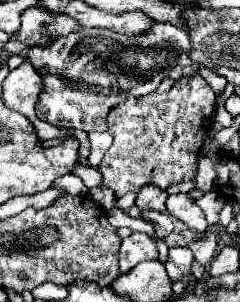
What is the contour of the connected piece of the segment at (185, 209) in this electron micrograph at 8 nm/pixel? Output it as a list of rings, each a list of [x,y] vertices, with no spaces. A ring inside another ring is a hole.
[[[179,193],[179,195],[169,195],[167,199],[167,211],[181,219],[185,225],[189,225],[193,231],[203,233],[207,229],[207,221],[205,215],[201,211],[201,207],[195,205],[195,201],[191,199],[191,195],[187,193]]]

